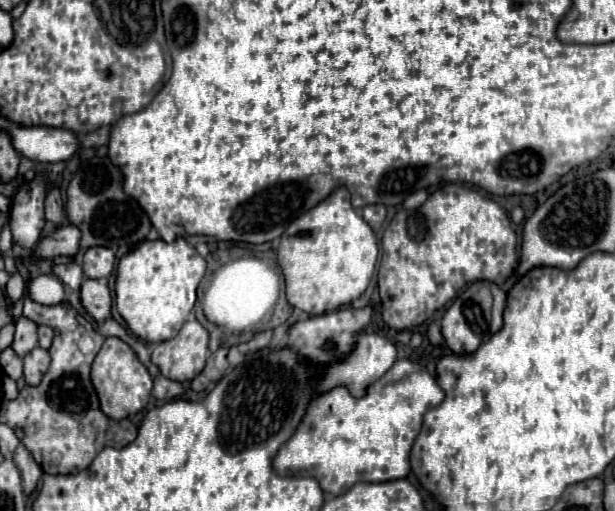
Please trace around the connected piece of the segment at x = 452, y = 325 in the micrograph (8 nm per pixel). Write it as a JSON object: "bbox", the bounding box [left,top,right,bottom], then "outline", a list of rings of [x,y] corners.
{"bbox":[441,281,505,355],"outline":[[[489,281],[473,283],[467,287],[445,311],[441,321],[441,331],[445,337],[445,343],[453,353],[467,355],[477,351],[477,347],[485,341],[489,341],[501,327],[503,327],[503,309],[505,309],[505,293]]]}

